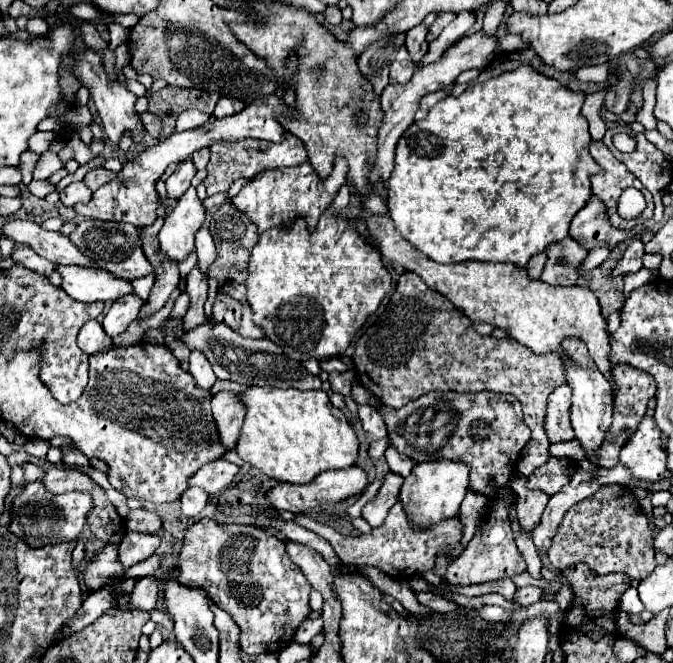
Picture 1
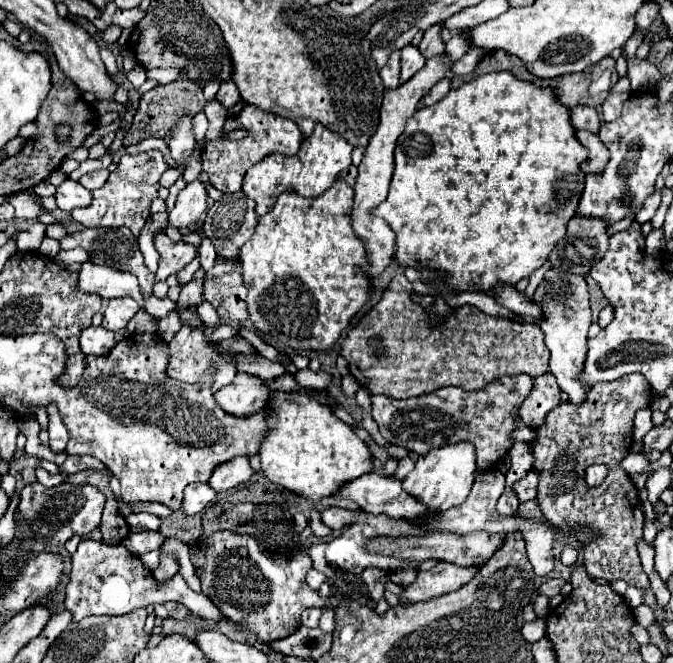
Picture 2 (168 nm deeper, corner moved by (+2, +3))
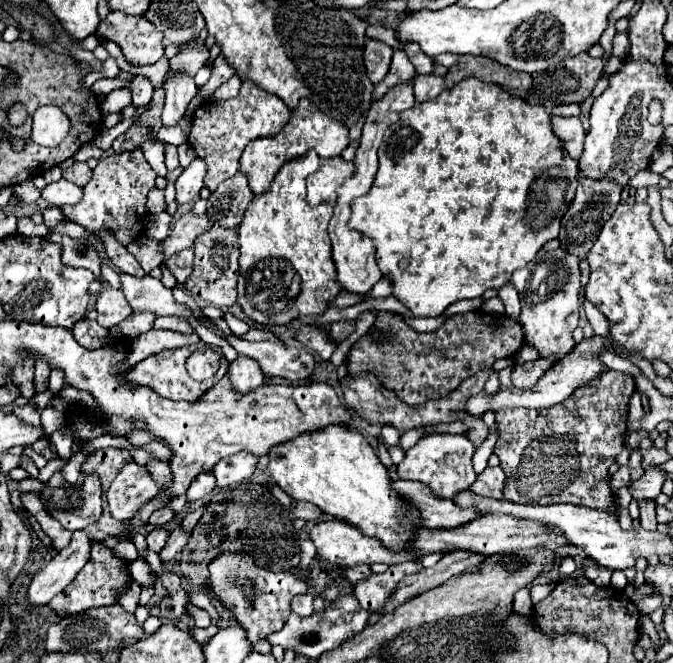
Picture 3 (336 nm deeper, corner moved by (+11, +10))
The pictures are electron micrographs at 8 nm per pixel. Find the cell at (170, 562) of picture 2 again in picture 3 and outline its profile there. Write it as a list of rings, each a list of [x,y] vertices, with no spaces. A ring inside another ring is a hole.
[[[180,528],[172,530],[172,532],[170,532],[170,538],[168,538],[166,546],[164,546],[164,550],[160,550],[160,560],[162,560],[162,562],[174,560],[176,554],[182,550],[182,546],[184,546],[186,542],[188,542],[188,534],[186,534],[186,532],[182,532]]]

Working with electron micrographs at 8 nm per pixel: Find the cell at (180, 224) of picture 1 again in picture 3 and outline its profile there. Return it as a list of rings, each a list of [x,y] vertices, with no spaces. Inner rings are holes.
[[[196,158],[174,182],[176,186],[176,202],[178,204],[188,204],[198,198],[198,192],[204,188],[204,174],[206,174],[206,164]]]

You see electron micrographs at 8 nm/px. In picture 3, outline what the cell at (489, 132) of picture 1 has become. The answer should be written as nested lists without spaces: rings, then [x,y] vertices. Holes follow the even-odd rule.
[[[464,78],[454,88],[444,90],[438,98],[422,104],[416,102],[410,110],[402,112],[400,120],[386,130],[378,158],[380,158],[380,168],[374,178],[374,184],[364,198],[352,202],[352,218],[348,226],[374,240],[376,262],[382,274],[392,278],[394,296],[402,304],[406,304],[414,316],[440,316],[456,300],[478,298],[488,288],[502,288],[514,270],[524,268],[530,260],[534,260],[536,252],[548,240],[554,240],[558,236],[560,220],[568,210],[578,186],[576,160],[566,158],[562,140],[552,132],[550,114],[542,106],[530,106],[526,100],[506,92],[504,88],[500,88],[500,84],[486,84],[478,78]]]

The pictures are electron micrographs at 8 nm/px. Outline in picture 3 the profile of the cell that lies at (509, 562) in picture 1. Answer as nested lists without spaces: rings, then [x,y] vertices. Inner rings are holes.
[[[416,560],[398,564],[398,566],[390,566],[384,574],[372,574],[364,582],[358,582],[354,588],[354,596],[358,598],[358,602],[364,610],[368,610],[368,612],[380,610],[386,606],[388,598],[394,594],[398,582],[404,576],[410,576],[416,572],[420,572],[420,562],[416,562]]]

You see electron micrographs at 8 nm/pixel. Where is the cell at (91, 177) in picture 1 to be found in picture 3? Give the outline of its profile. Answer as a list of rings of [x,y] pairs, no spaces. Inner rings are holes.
[[[74,162],[70,168],[66,168],[62,172],[62,176],[66,180],[70,180],[70,182],[74,182],[74,184],[78,184],[78,186],[84,188],[90,182],[90,178],[92,178],[92,170],[88,168],[86,162]]]

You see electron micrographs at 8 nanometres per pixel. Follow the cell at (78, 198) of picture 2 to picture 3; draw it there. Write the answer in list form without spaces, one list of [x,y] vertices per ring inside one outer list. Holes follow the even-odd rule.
[[[58,180],[52,184],[46,184],[42,190],[42,198],[48,202],[48,206],[66,206],[66,204],[78,204],[82,200],[82,188],[72,184],[70,180]]]

